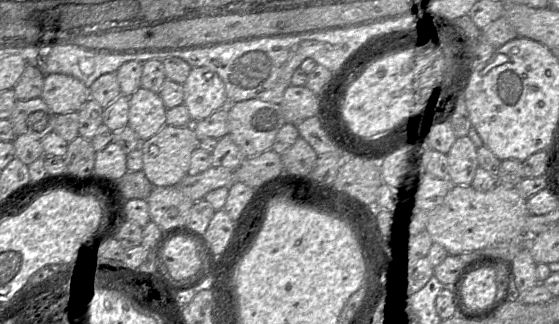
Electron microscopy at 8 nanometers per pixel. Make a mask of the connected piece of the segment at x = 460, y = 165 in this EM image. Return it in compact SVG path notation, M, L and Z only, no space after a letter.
M469 137L457 138L447 157L449 181L455 186L471 186L479 165L477 148Z

